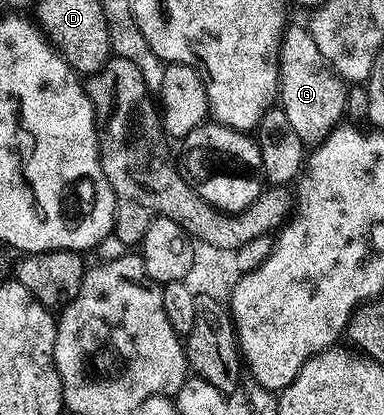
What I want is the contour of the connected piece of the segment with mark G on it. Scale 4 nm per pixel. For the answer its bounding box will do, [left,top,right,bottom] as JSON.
[279,23,347,145]

